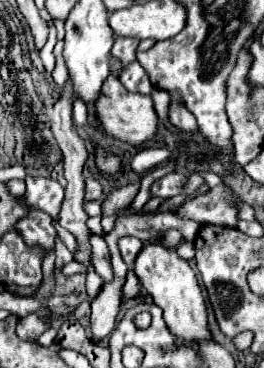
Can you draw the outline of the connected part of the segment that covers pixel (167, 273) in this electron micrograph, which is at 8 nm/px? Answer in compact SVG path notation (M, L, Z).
M146 243L142 247L138 259L134 261L134 273L138 275L144 291L152 295L154 305L158 305L164 311L164 321L166 321L170 333L176 337L178 347L182 347L184 341L188 341L188 343L212 341L202 289L198 285L194 271L190 269L190 265L186 261L182 261L176 255L176 251L168 251L162 243L156 243L156 245Z

